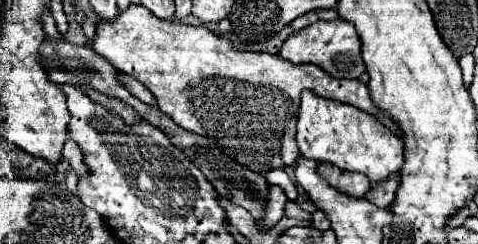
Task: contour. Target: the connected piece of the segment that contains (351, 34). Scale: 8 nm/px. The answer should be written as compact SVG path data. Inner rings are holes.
M344 19L318 21L302 31L296 31L294 35L290 35L284 41L284 45L280 49L280 57L290 63L296 63L296 65L314 63L336 79L360 79L360 75L366 71L366 65L362 59L362 41L360 41L354 25Z

